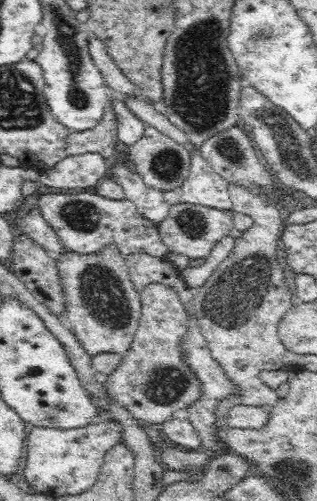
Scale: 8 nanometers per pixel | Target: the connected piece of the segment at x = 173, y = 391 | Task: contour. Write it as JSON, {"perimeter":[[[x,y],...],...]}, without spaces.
{"perimeter":[[[155,282],[141,291],[142,318],[129,350],[123,355],[118,368],[102,378],[107,396],[138,421],[150,424],[164,424],[177,410],[184,410],[204,398],[198,378],[190,376],[185,362],[182,362],[181,348],[188,333],[188,324],[182,324],[182,303],[178,302],[178,292],[174,287]]]}

